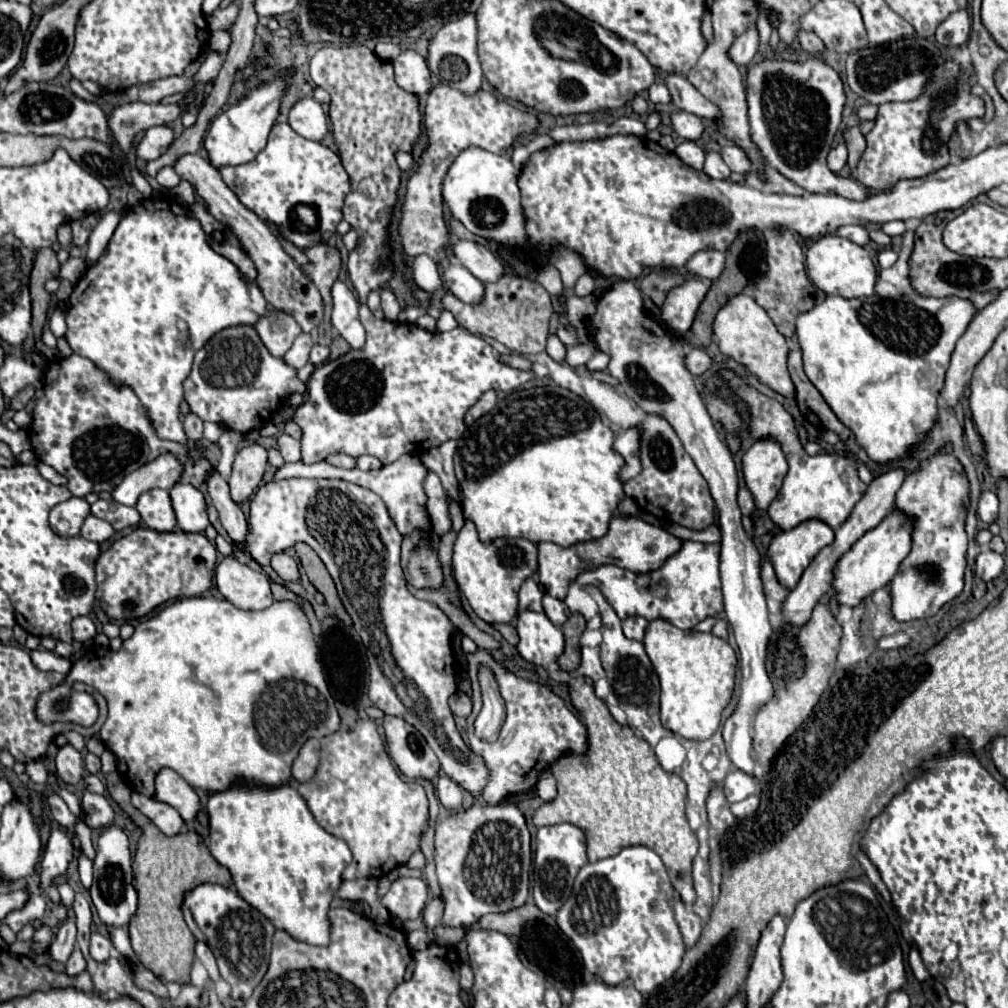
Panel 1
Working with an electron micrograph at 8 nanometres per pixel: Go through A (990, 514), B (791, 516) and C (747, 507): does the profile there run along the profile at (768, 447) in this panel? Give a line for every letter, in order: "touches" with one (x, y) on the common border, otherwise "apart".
A: apart
B: touches (786, 461)
C: touches (752, 497)

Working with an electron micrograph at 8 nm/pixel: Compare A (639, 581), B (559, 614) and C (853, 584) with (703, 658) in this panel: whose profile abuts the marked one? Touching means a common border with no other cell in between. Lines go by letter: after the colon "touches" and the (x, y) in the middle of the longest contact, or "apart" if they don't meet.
A: touches (671, 623)
B: apart
C: apart

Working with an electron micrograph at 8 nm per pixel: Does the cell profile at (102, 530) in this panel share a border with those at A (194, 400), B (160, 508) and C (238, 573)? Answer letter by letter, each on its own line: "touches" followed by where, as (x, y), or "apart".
A: apart
B: apart
C: apart

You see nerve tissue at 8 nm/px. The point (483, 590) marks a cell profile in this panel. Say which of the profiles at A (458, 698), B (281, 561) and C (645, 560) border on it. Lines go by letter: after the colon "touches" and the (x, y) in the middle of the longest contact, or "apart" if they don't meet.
A: apart
B: apart
C: touches (537, 560)

